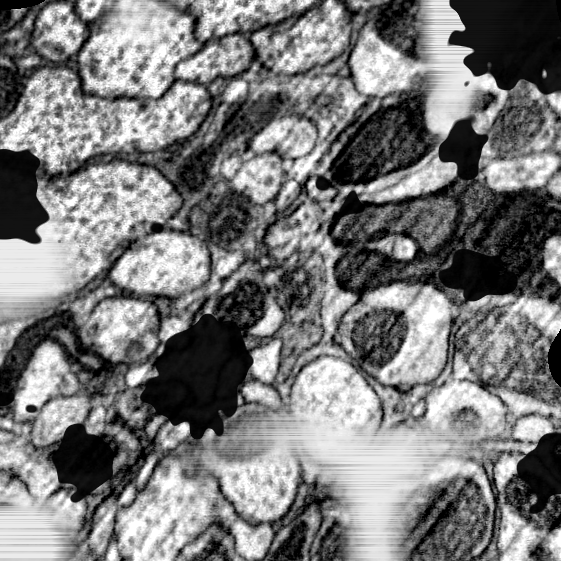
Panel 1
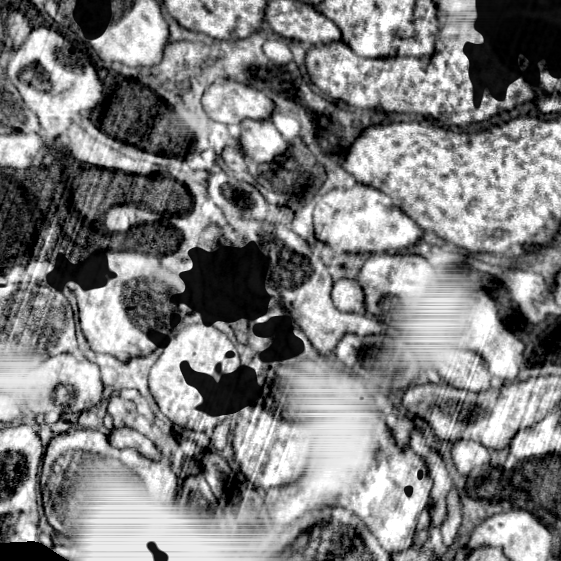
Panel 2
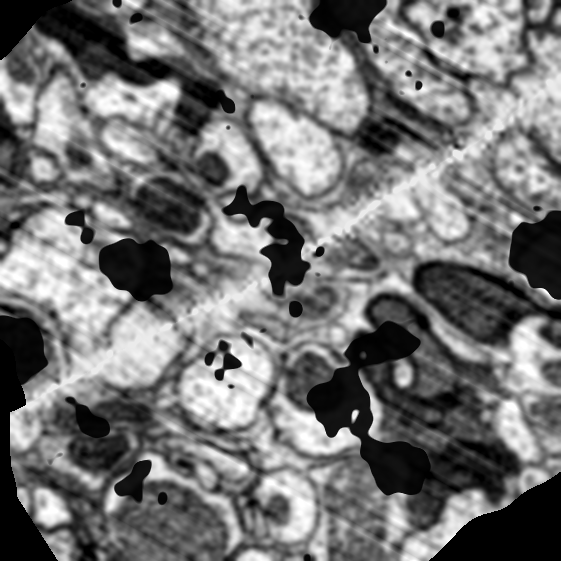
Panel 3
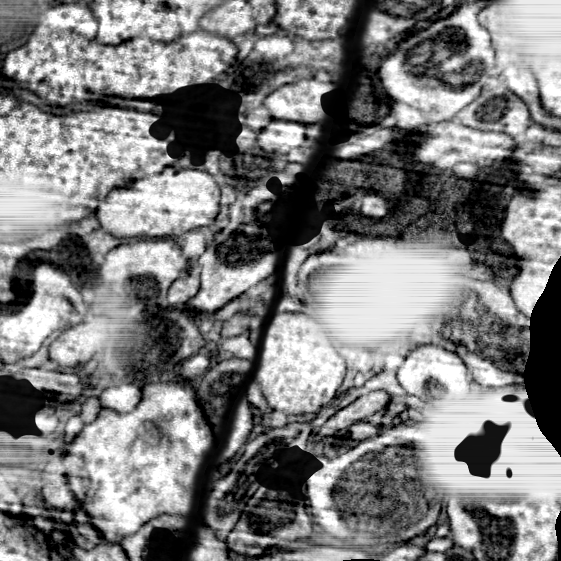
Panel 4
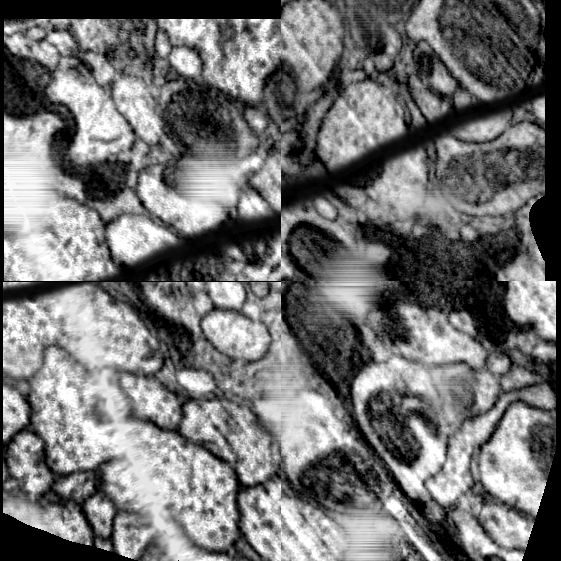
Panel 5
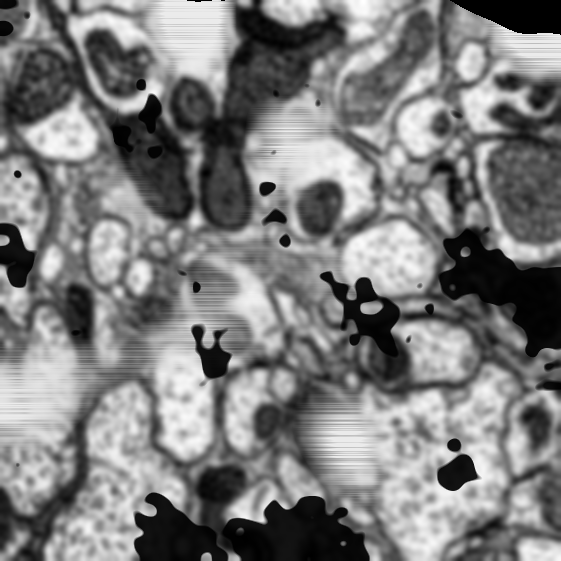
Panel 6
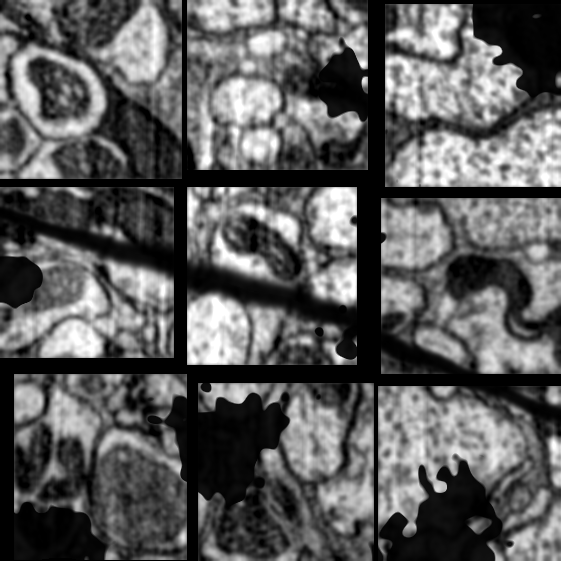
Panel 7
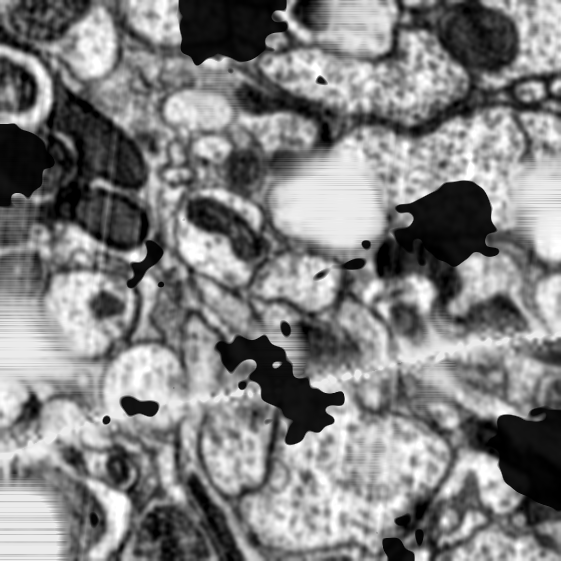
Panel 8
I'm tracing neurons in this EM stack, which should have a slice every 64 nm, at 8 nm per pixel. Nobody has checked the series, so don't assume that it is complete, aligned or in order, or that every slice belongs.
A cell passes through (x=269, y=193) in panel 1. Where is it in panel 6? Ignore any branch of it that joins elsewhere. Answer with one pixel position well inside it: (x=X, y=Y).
(x=140, y=279)

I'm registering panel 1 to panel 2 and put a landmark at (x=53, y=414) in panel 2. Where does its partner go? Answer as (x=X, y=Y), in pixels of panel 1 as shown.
(x=478, y=440)

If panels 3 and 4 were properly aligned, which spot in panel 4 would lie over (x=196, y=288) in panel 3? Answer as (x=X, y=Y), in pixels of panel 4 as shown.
(x=226, y=366)

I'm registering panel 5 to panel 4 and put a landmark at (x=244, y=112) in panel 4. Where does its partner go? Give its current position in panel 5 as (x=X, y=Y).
(x=190, y=306)

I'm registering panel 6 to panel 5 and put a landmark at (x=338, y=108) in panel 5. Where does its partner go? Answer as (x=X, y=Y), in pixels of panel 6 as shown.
(x=396, y=293)

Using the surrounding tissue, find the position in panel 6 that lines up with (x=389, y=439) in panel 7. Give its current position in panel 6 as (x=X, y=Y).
(x=426, y=431)

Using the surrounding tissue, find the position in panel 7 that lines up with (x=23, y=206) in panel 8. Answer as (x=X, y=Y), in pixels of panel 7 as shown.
(x=71, y=203)

